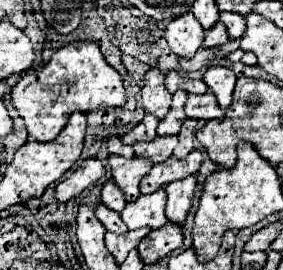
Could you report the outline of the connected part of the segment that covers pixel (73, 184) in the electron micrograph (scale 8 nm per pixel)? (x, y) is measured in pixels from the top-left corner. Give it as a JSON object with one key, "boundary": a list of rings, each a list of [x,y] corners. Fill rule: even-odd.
{"boundary":[[[86,159],[80,163],[76,171],[72,171],[64,181],[60,181],[54,189],[54,195],[58,201],[66,203],[74,197],[78,197],[84,189],[88,189],[92,183],[96,183],[104,175],[104,165],[100,159]]]}

